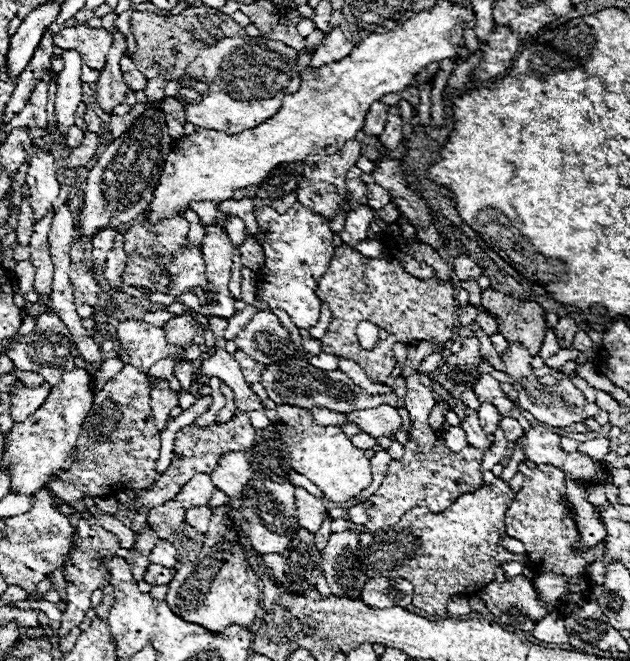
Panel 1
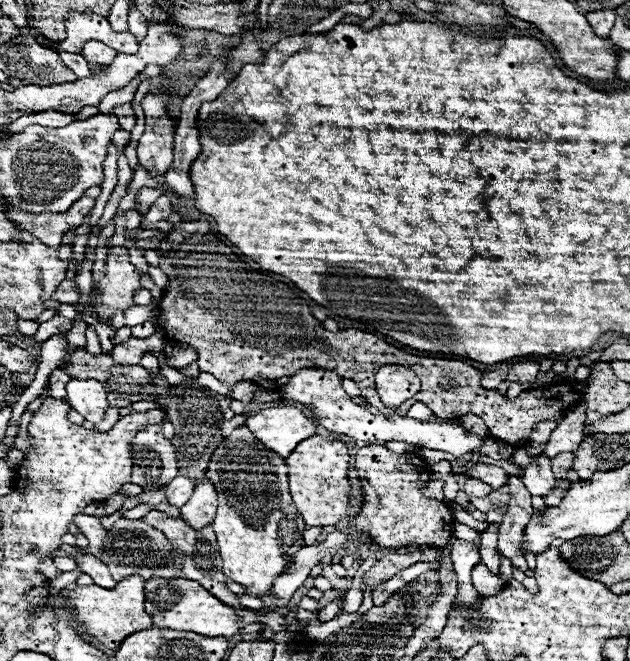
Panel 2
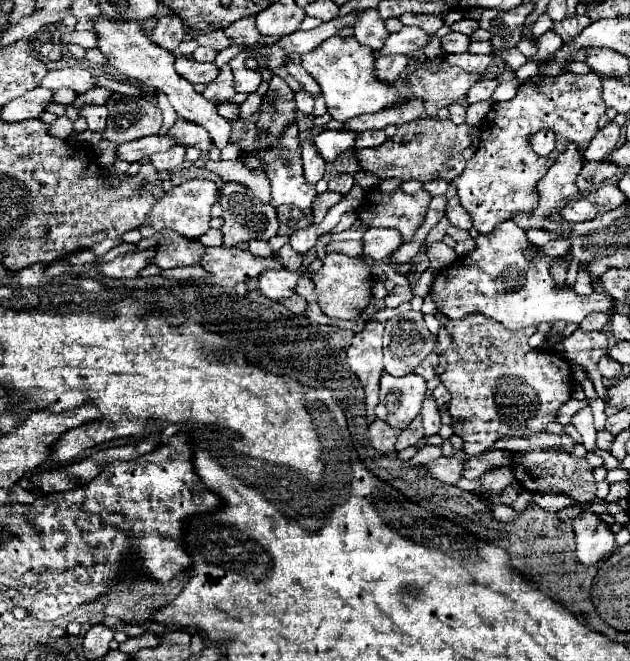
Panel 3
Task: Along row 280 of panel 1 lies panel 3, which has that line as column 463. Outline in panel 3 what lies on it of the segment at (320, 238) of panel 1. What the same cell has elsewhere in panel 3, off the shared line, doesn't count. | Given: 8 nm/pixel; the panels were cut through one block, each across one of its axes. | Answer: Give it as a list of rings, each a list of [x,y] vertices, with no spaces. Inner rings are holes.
[[[504,220],[502,224],[498,224],[490,234],[480,234],[478,238],[478,246],[472,254],[458,258],[452,266],[444,268],[438,272],[432,288],[430,288],[430,298],[434,300],[434,304],[438,306],[438,312],[448,316],[450,320],[458,320],[464,318],[468,314],[484,314],[488,318],[498,320],[500,324],[504,324],[508,330],[518,330],[518,328],[528,328],[528,326],[538,326],[542,322],[548,324],[556,324],[556,322],[582,322],[588,314],[594,312],[614,312],[614,298],[604,294],[604,292],[592,292],[590,296],[578,296],[572,288],[558,288],[554,278],[550,276],[550,266],[554,262],[554,258],[544,256],[538,250],[538,260],[536,262],[528,262],[522,254],[522,250],[530,244],[526,240],[526,234],[522,228],[518,228],[514,224],[514,220]]]

